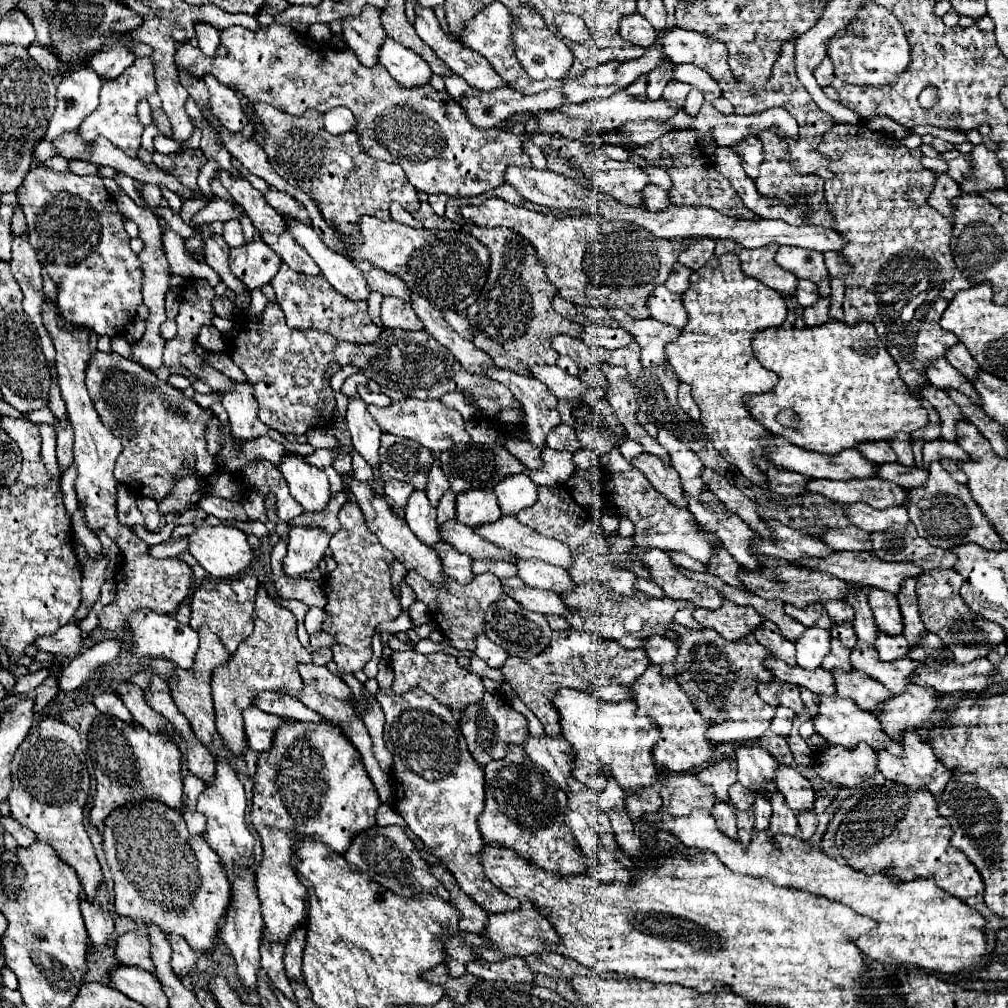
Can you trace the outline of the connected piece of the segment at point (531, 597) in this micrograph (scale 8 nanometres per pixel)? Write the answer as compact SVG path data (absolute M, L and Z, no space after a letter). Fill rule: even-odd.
M503 586L505 594L509 594L513 600L517 600L523 608L539 614L567 614L569 610L565 608L563 600L559 594L551 590L539 590L539 588L509 588Z

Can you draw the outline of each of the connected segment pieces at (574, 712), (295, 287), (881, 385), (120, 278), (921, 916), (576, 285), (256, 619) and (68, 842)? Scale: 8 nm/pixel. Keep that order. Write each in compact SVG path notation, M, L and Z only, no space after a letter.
M561 688L559 694L553 696L551 704L559 712L561 732L565 740L571 742L573 756L578 759L573 764L572 776L579 782L586 783L584 779L580 780L580 768L590 766L590 762L591 770L595 762L599 762L625 792L639 792L657 782L657 766L651 748L659 739L660 730L649 718L635 714L637 708L633 700L605 702L589 692Z
M281 264L277 276L271 278L271 286L277 294L277 304L281 306L287 326L297 330L323 330L337 340L355 342L355 344L371 344L381 334L381 328L373 324L373 320L367 314L365 302L353 302L347 300L343 294L335 292L331 284L327 284L325 276L303 276L301 272L293 272L287 268L287 264Z
M827 320L825 324L811 328L767 328L753 336L753 354L763 368L775 372L779 380L771 392L745 398L745 406L749 406L753 418L769 432L787 438L799 448L837 454L845 448L855 448L863 440L887 440L897 432L911 434L927 424L927 410L909 394L907 384L899 378L897 364L879 340L875 328L865 320L859 320L855 326L841 320Z
M33 168L25 176L25 182L17 190L19 204L27 218L29 242L37 252L39 262L47 268L53 282L57 284L57 302L63 316L71 324L85 324L99 336L115 336L135 318L141 298L143 270L139 256L129 248L129 236L123 228L123 216L117 210L115 198L107 192L103 178L75 176L71 172L53 172L47 168Z
M655 812L655 816L647 816L645 820L647 824L653 824L655 830L675 836L685 846L711 850L733 872L769 878L779 886L793 886L797 890L827 896L853 908L857 914L875 920L877 928L853 938L855 946L859 946L859 950L871 960L891 966L913 964L927 972L945 974L957 974L963 968L981 964L987 946L987 938L983 934L985 918L959 898L943 892L931 878L901 882L891 874L867 876L851 870L847 864L839 864L825 852L813 850L797 836L771 838L767 832L753 830L751 842L745 848L741 842L719 832L711 812L691 812L685 818Z
M489 198L481 206L461 206L457 214L475 226L507 226L535 246L539 262L555 284L561 298L575 306L619 308L631 318L647 318L647 296L661 286L681 254L681 242L651 236L623 220L603 220L599 216L553 216L513 206L501 198Z
M261 586L255 598L255 612L253 612L253 634L239 644L237 652L229 656L227 664L215 668L211 678L215 712L217 712L217 730L223 736L231 754L241 756L247 748L245 732L243 732L243 718L241 712L253 706L253 696L263 690L301 690L303 680L297 670L297 662L311 662L311 654L303 648L297 638L297 618L291 610L281 608Z
M45 718L27 734L15 752L11 776L13 790L9 794L9 804L13 818L33 830L37 840L49 844L59 858L75 868L87 900L93 900L97 886L103 882L103 872L83 824L83 808L89 796L89 772L75 728L65 722Z

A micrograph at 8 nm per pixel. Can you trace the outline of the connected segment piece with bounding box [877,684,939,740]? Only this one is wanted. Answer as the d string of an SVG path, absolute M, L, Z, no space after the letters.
M909 684L907 692L893 694L883 708L879 708L879 720L883 724L883 730L893 740L901 738L905 726L921 724L925 720L931 720L931 716L939 703L937 692L933 688Z

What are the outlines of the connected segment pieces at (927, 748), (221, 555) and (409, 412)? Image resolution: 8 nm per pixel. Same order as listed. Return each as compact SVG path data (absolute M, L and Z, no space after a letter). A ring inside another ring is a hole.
M905 732L903 734L903 756L893 756L889 752L877 752L877 768L881 770L881 774L887 780L901 782L901 784L909 786L911 790L917 790L917 788L925 788L927 786L927 790L933 796L943 794L943 788L945 788L945 784L951 778L951 772L935 758L935 754L931 750L931 744L923 742L917 732Z
M197 518L191 522L193 526L193 532L187 534L187 540L189 540L189 552L195 556L195 560L205 568L207 574L211 574L213 578L231 578L231 576L237 576L241 574L249 562L253 560L253 550L249 548L247 544L247 536L237 530L237 528L231 528L231 526L225 526L225 524L219 524L219 526L211 526L207 524L205 520Z
M407 398L405 402L393 402L387 408L379 406L367 406L369 414L375 418L379 424L381 432L389 432L395 436L411 438L417 440L421 446L429 448L431 452L445 452L453 448L459 442L469 442L471 436L465 430L465 420L457 410L451 410L443 406L439 400L417 400L417 398Z

